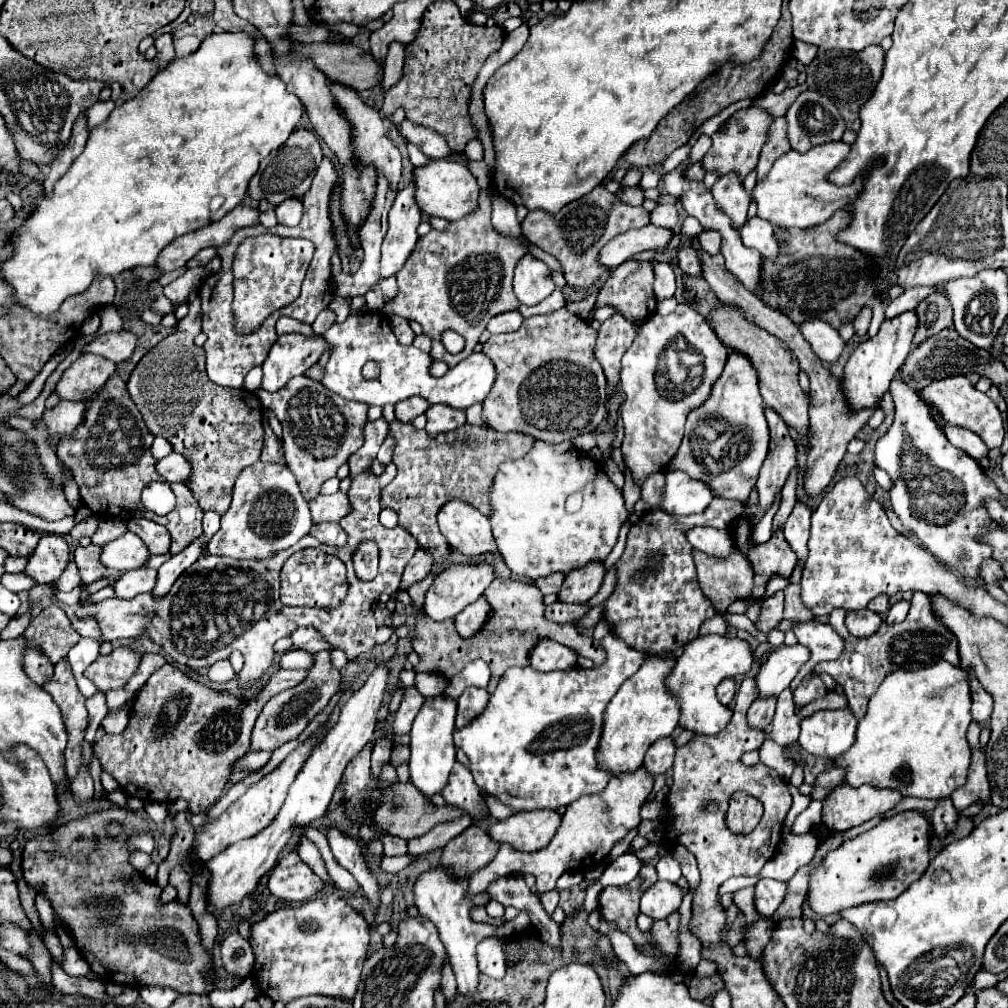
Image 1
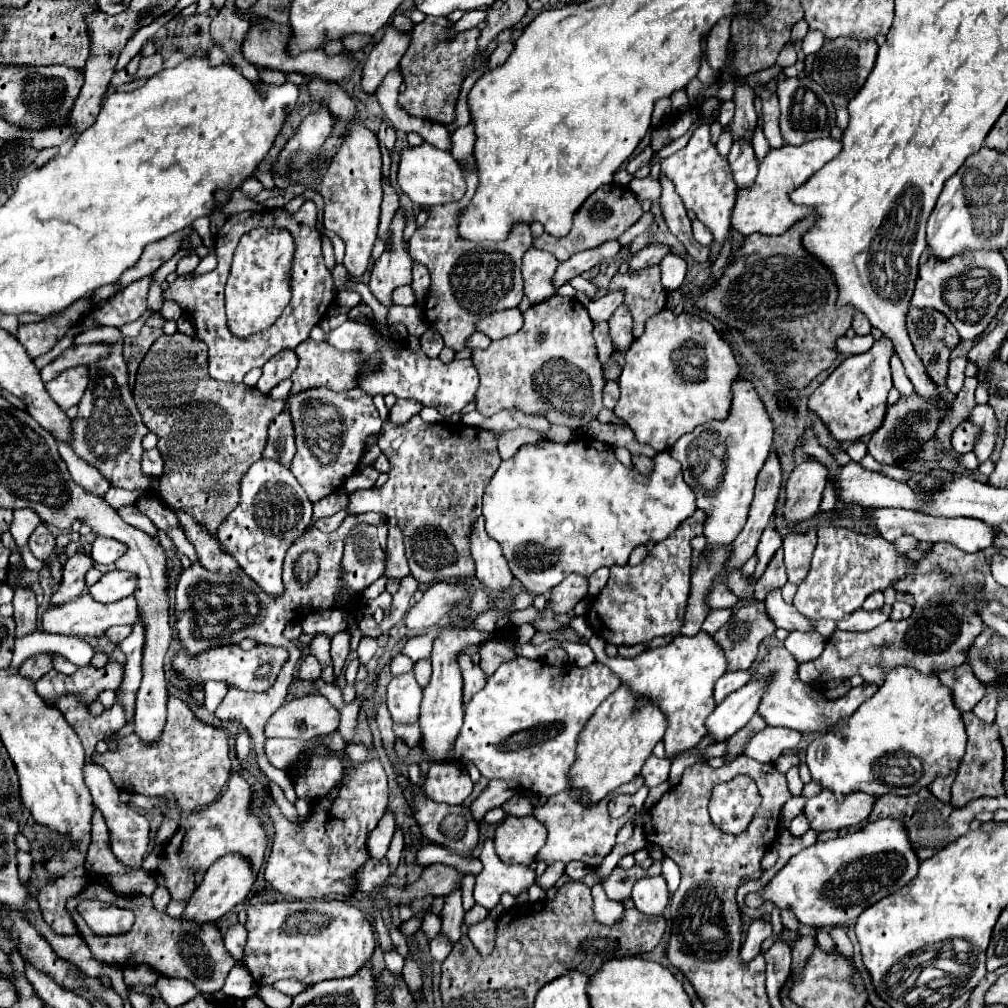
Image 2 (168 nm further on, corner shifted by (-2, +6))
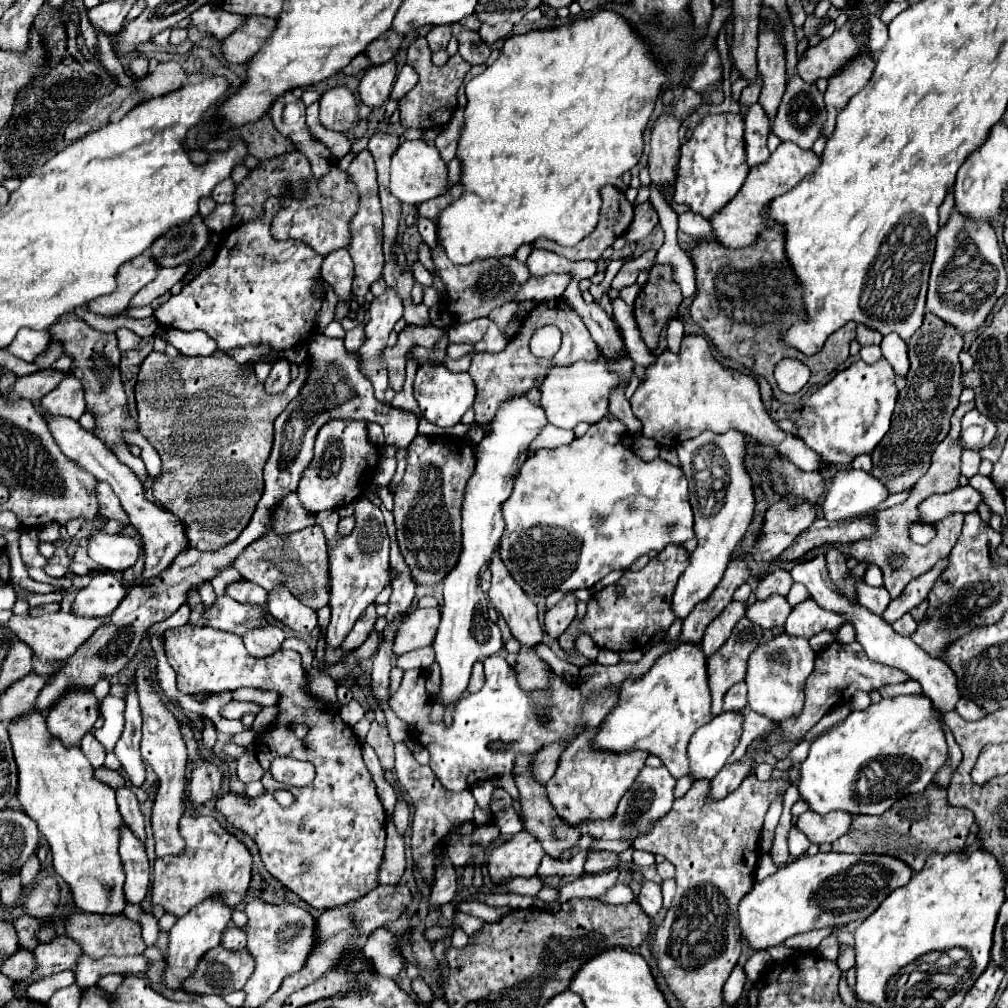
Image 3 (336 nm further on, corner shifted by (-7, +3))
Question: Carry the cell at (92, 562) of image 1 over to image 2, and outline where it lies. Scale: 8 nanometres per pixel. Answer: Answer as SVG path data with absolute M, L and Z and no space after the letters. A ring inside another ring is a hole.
M76 553L74 557L70 557L64 567L62 583L60 583L58 591L52 595L50 605L62 605L62 603L78 597L84 591L84 575L88 569L92 569L92 563L94 561L84 553Z

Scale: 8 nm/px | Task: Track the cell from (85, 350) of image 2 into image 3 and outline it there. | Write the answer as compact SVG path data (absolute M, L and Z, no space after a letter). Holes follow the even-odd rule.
M39 370L35 374L23 376L15 382L15 386L9 390L9 400L19 400L19 398L27 398L27 400L39 400L45 394L49 394L63 378L67 378L71 372L63 372L63 370Z

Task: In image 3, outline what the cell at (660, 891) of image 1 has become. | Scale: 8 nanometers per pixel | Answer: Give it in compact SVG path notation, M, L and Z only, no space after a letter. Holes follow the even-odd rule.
M645 880L641 890L639 890L639 904L641 908L649 914L649 916L655 916L661 908L663 908L663 898L661 898L661 886L657 882L651 882L651 880Z

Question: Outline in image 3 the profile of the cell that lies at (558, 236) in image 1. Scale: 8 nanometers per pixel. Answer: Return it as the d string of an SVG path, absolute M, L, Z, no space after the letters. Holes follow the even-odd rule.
M605 186L601 190L601 198L603 204L599 224L577 246L563 248L553 240L539 238L533 242L533 248L553 250L555 254L565 256L567 260L599 260L601 254L615 242L615 238L623 236L633 222L633 204L625 198L625 192L613 186Z

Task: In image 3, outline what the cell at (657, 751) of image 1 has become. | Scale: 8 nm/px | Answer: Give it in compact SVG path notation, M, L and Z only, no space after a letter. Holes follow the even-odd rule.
M645 766L635 784L625 792L625 796L621 798L613 818L609 818L607 822L603 820L587 820L583 826L583 832L593 836L593 838L605 838L605 840L617 840L617 838L629 838L635 840L641 832L647 832L651 822L663 814L667 814L671 810L673 804L673 786L675 786L675 778L669 774L669 770L665 766L661 768L651 768Z

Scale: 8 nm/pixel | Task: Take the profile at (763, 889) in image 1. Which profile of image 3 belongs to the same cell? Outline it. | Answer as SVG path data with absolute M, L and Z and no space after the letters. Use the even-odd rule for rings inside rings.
M740 965L735 966L723 987L723 1000L725 1004L732 1006L738 1002L743 990L745 979L746 973L744 967Z

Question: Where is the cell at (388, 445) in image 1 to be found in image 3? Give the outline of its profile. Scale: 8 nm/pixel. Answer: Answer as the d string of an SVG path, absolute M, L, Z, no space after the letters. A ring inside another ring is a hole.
M383 458L381 464L379 464L379 470L377 474L373 476L373 484L377 486L387 486L395 474L395 468L397 468L397 460L395 458Z

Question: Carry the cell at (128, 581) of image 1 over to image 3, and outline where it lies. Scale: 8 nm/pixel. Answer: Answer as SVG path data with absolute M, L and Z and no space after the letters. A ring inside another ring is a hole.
M95 574L89 586L79 590L73 602L73 612L79 616L109 616L121 604L125 594L127 588L115 574Z

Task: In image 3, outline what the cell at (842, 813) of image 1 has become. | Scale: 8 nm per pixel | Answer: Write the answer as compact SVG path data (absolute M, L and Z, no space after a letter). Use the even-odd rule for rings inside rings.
M807 810L797 818L797 828L807 834L807 838L813 844L821 842L835 842L843 834L849 832L849 824L853 822L853 816L849 812L829 812L825 816Z

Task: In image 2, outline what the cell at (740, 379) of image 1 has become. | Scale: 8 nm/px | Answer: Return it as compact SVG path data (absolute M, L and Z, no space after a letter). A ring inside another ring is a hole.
M736 381L734 385L734 399L728 419L724 421L712 421L696 427L692 433L682 435L672 447L670 455L682 465L684 481L692 487L696 493L696 507L704 511L704 531L706 537L706 549L710 551L716 545L730 545L740 529L746 525L748 509L754 497L754 485L756 475L762 469L764 461L768 459L772 445L772 421L768 419L768 413L758 399L752 381ZM712 459L722 461L722 473L718 489L706 489L704 483L696 483L698 479L704 479L706 467Z

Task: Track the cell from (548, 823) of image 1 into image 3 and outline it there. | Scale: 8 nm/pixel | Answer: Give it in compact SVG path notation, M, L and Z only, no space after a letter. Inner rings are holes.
M521 830L511 840L493 848L487 862L489 876L495 884L511 876L535 876L543 856L545 850L541 842L533 834Z

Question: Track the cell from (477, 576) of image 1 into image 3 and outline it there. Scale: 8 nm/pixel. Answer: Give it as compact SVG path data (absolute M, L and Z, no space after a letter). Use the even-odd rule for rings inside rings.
M417 608L411 614L407 614L395 636L393 652L399 656L421 646L431 646L433 636L439 628L439 614L439 608Z

